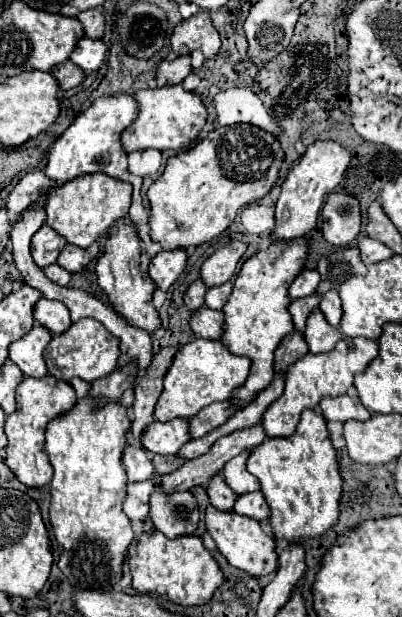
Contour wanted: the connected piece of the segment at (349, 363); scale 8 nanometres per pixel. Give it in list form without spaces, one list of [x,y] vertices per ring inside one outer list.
[[[342,338],[336,348],[326,354],[306,354],[302,360],[294,362],[286,374],[286,388],[284,394],[270,404],[270,408],[262,416],[264,432],[268,438],[290,438],[300,422],[300,412],[314,410],[322,398],[336,398],[348,392],[354,384],[356,374],[364,372],[370,362],[378,356],[378,344],[366,338]]]

